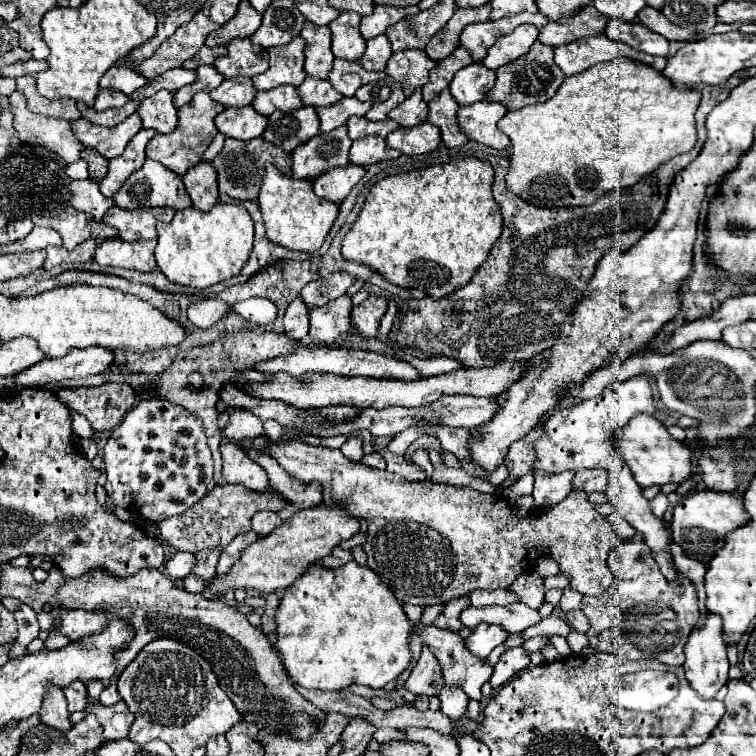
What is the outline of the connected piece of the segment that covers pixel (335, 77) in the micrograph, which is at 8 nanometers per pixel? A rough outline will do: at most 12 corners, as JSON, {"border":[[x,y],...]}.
{"border":[[335,58],[329,82],[343,96],[385,72],[363,70],[359,62]]}

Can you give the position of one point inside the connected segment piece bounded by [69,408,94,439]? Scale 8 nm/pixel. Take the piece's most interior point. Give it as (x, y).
(81, 427)

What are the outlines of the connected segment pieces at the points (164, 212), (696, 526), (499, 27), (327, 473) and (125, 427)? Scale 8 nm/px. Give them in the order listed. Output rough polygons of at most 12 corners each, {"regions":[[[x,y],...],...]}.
{"regions":[[[113,206],[103,222],[119,238],[157,238],[157,220],[171,222],[175,210],[121,210]],[[699,490],[669,528],[685,556],[709,564],[747,522],[741,498]],[[543,14],[469,24],[461,46],[481,62],[487,48],[521,24],[545,26]],[[243,440],[367,520],[401,604],[509,588],[541,554],[582,595],[623,544],[587,492],[517,518],[301,440]],[[141,400],[103,448],[105,490],[149,522],[207,494],[201,422]]]}

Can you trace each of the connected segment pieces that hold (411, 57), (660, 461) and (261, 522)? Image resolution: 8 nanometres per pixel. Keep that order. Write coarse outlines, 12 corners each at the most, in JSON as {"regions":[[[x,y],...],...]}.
{"regions":[[[403,50],[385,72],[405,96],[429,80],[435,66],[425,50]],[[651,414],[617,434],[623,460],[647,486],[681,484],[691,452]],[[271,510],[253,516],[253,530],[261,536],[271,534],[283,524]]]}

